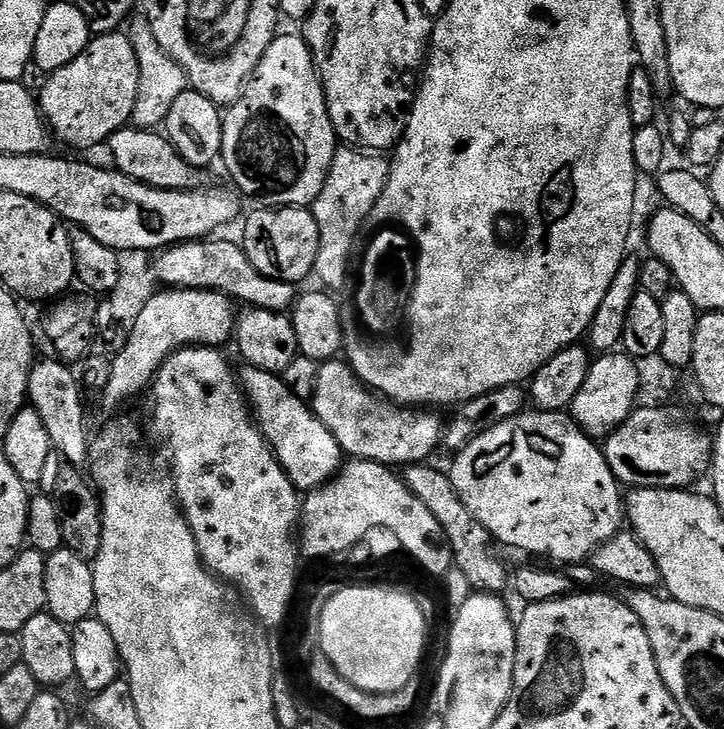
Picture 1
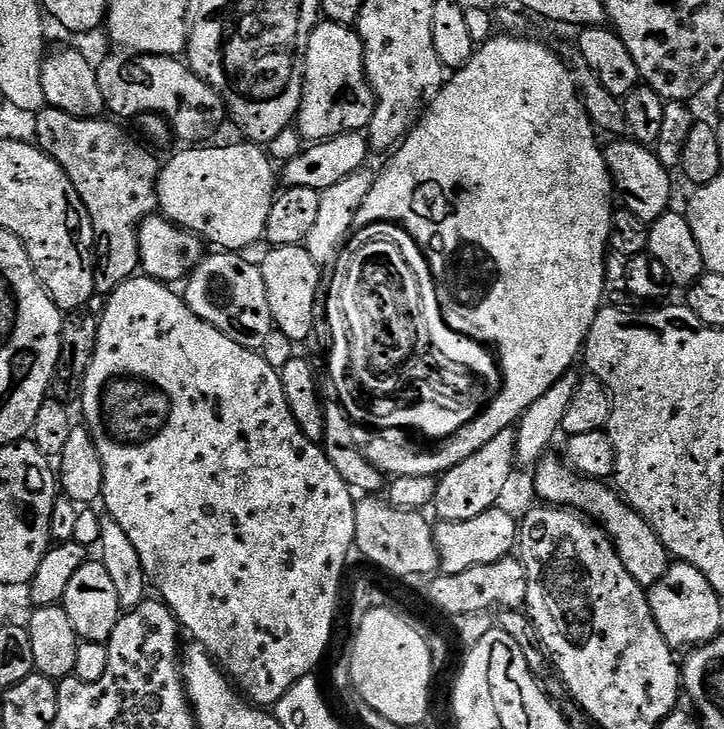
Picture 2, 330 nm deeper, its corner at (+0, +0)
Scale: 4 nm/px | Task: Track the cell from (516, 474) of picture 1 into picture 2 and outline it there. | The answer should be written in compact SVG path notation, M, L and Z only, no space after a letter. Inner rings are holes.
M545 458L535 465L536 492L541 501L573 509L593 521L599 522L608 533L616 552L622 558L626 570L645 590L652 588L666 574L670 563L670 554L658 538L658 534L628 505L628 501L613 490L607 483L598 480L586 480L577 476L563 459Z

